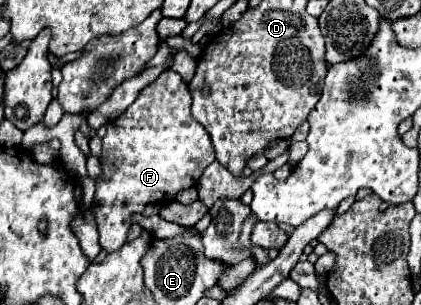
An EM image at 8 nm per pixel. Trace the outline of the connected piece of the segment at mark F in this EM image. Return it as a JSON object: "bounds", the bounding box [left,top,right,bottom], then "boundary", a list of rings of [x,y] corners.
{"bounds":[95,69,215,253],"boundary":[[[173,69],[163,71],[151,85],[147,85],[133,105],[127,111],[107,125],[107,135],[103,137],[103,151],[101,151],[101,167],[103,177],[97,181],[95,191],[95,221],[99,227],[99,241],[101,247],[111,253],[117,251],[125,243],[127,229],[131,227],[131,215],[141,213],[147,203],[167,203],[173,201],[175,195],[187,187],[195,187],[203,169],[215,161],[213,143],[209,133],[201,123],[197,123],[191,115],[191,95],[189,87],[181,79],[179,73]]]}

